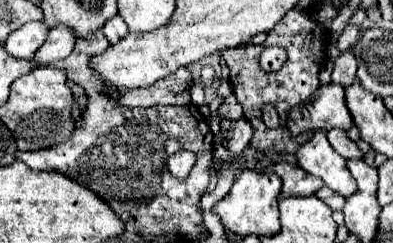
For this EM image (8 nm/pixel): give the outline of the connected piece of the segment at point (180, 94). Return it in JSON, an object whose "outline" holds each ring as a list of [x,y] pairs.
{"outline":[[[178,69],[176,73],[156,81],[154,85],[146,89],[128,89],[118,99],[118,105],[124,107],[156,107],[156,105],[186,105],[190,103],[190,91],[188,85],[192,85],[190,69]]]}

